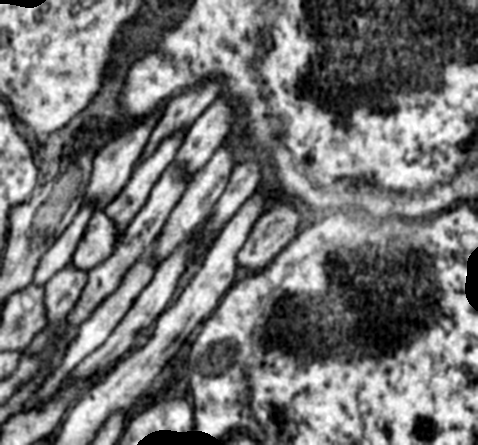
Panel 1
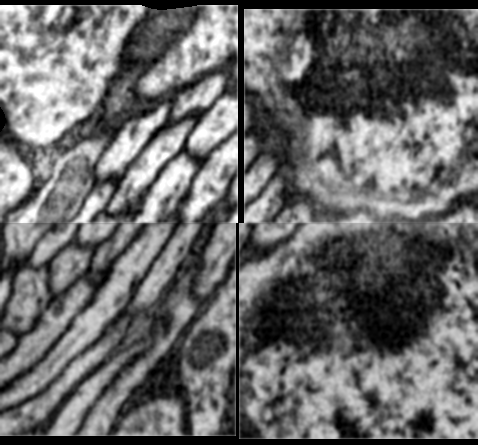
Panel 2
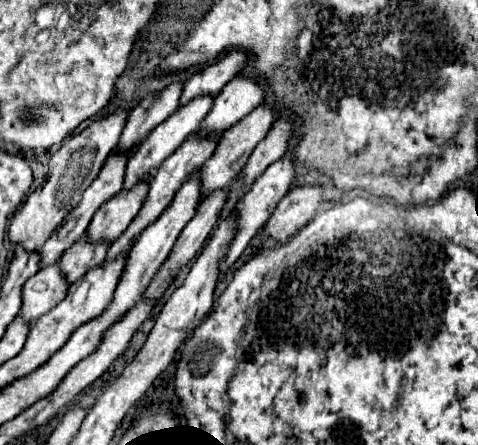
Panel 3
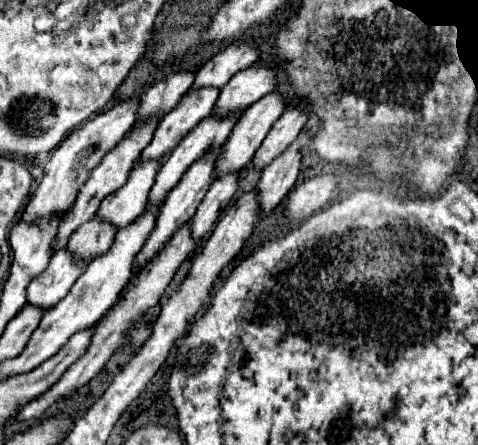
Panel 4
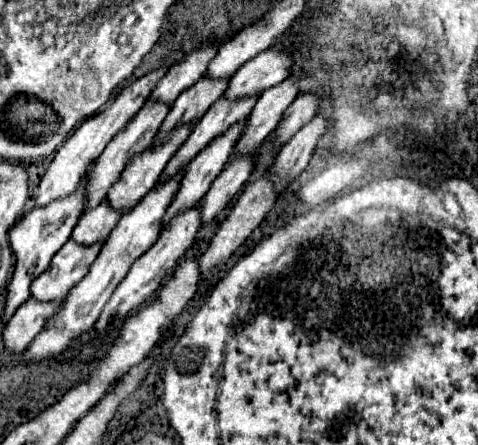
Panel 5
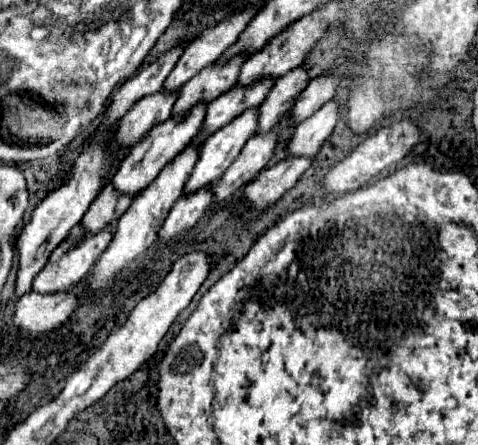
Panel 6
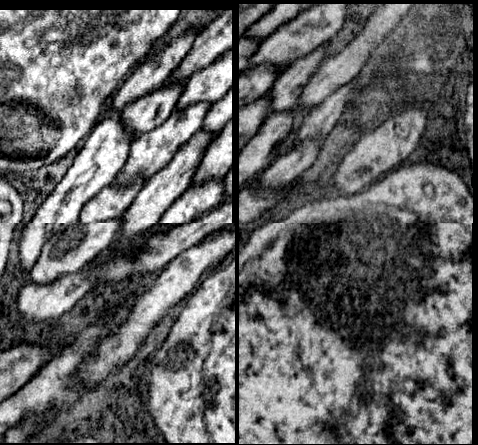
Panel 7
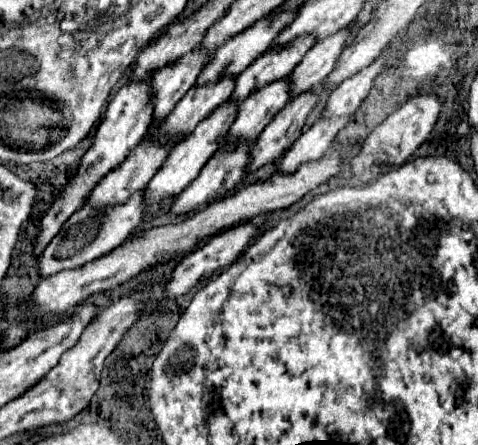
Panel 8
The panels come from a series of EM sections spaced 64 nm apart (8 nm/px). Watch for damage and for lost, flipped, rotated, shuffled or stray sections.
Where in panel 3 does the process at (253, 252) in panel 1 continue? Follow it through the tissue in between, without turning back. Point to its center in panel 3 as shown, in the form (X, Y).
(299, 205)

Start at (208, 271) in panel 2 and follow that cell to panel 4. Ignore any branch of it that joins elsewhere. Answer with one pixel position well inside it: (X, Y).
(279, 179)

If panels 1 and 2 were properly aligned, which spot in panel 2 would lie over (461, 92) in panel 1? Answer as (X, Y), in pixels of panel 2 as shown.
(465, 100)

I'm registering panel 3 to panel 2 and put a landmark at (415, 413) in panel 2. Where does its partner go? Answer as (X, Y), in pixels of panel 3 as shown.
(415, 420)

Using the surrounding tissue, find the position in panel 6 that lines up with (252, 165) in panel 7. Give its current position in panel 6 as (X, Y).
(258, 161)

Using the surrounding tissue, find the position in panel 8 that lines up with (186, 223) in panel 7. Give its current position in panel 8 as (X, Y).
(191, 225)

